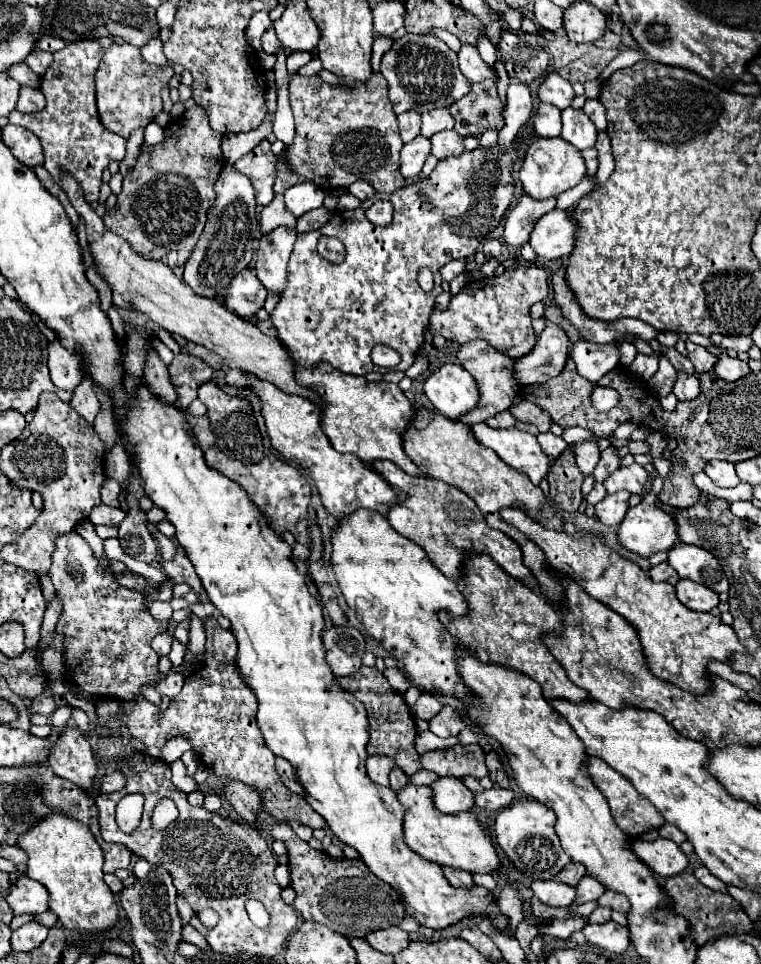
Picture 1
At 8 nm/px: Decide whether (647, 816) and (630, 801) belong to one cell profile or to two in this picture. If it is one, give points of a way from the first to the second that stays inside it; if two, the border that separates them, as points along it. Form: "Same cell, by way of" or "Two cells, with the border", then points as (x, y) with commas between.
Same cell, by way of (638, 810)

